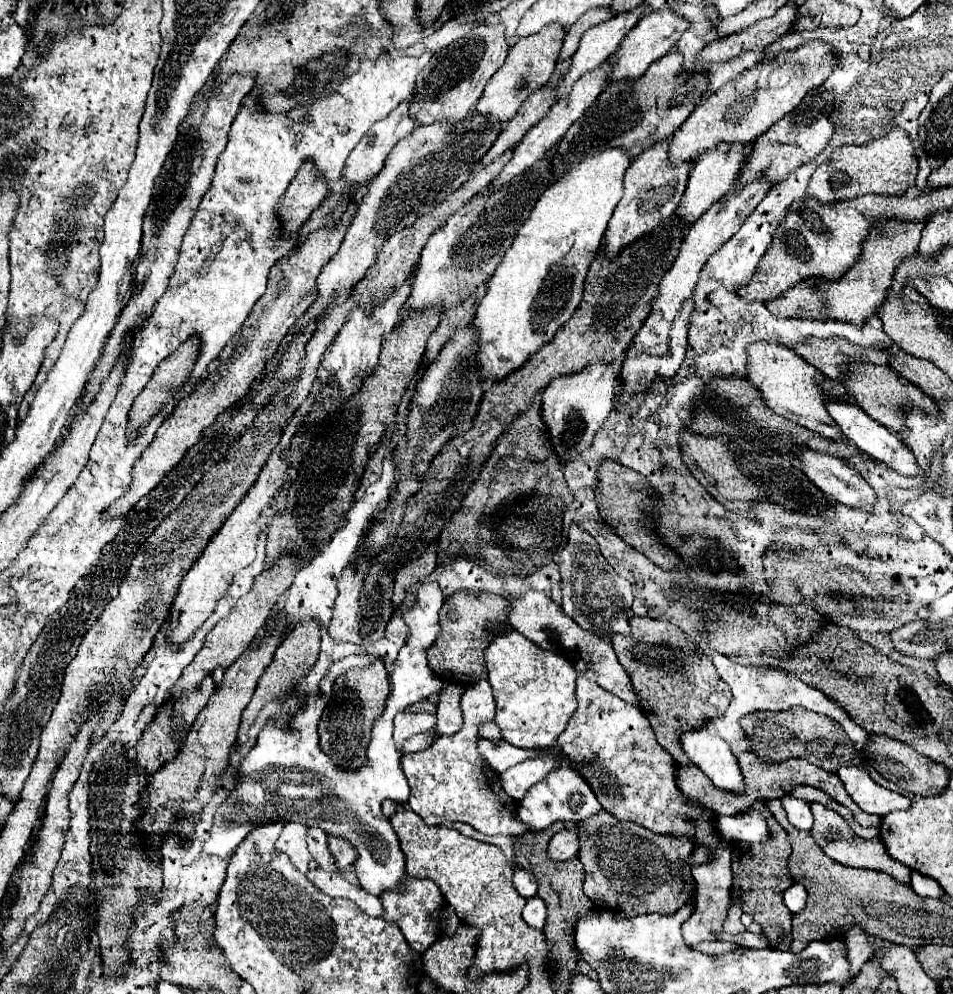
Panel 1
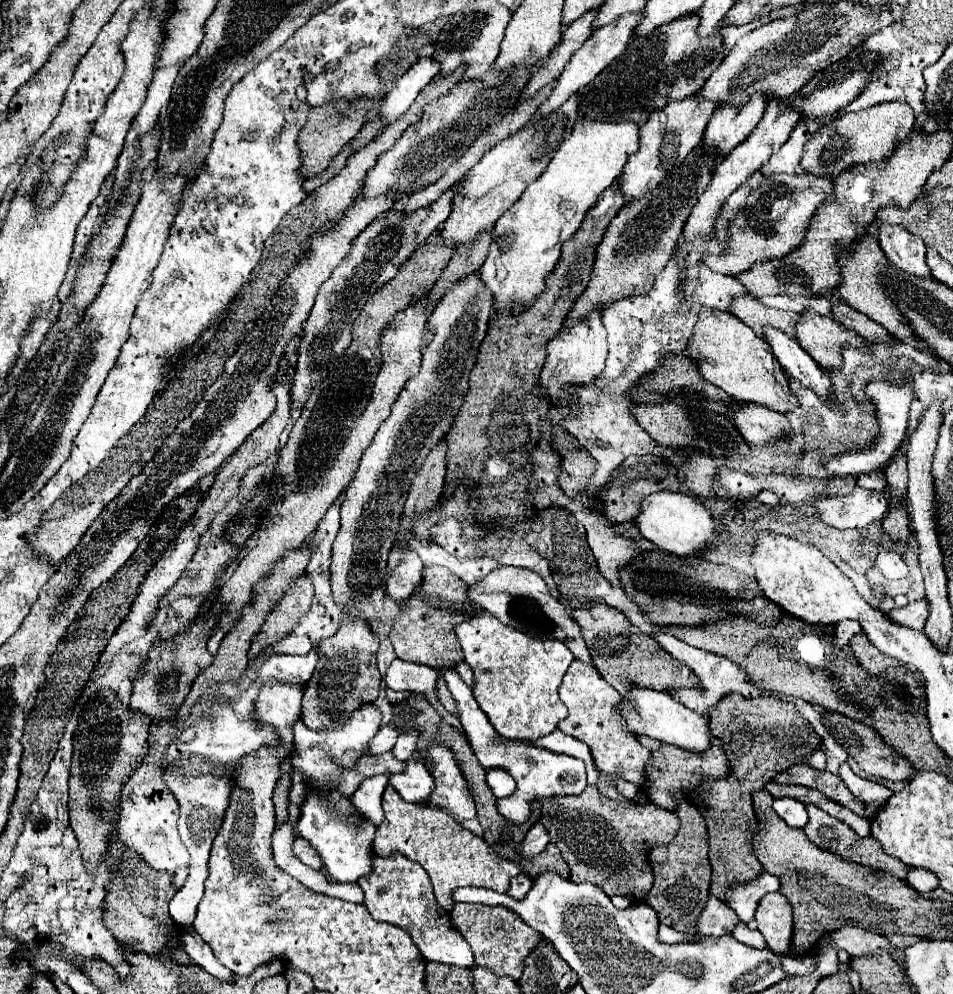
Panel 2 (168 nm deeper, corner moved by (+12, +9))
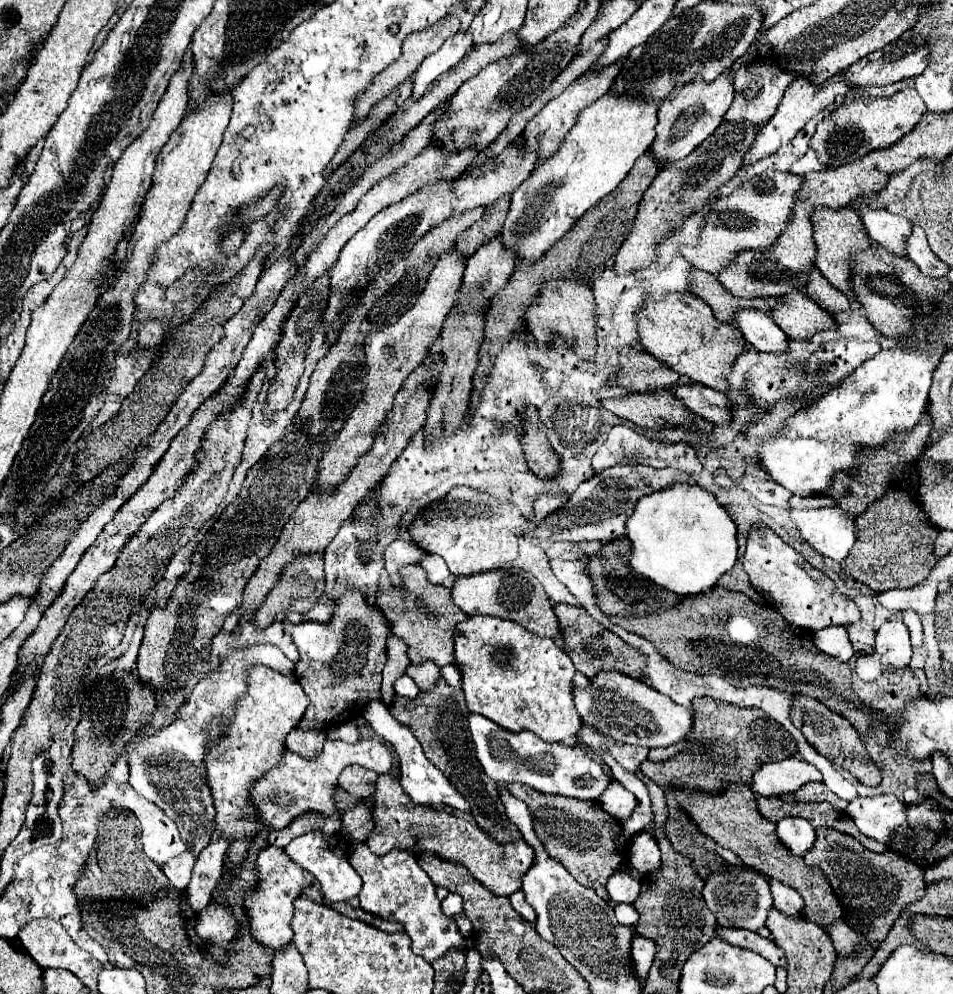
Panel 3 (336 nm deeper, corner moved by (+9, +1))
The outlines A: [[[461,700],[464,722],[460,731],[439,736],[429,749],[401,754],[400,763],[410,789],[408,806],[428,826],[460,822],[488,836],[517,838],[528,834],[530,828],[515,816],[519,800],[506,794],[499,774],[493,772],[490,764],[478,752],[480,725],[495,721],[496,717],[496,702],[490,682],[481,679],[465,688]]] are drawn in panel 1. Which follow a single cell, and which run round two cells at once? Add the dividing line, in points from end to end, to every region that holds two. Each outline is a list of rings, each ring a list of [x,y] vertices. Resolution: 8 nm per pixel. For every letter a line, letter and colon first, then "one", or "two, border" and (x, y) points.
A: one

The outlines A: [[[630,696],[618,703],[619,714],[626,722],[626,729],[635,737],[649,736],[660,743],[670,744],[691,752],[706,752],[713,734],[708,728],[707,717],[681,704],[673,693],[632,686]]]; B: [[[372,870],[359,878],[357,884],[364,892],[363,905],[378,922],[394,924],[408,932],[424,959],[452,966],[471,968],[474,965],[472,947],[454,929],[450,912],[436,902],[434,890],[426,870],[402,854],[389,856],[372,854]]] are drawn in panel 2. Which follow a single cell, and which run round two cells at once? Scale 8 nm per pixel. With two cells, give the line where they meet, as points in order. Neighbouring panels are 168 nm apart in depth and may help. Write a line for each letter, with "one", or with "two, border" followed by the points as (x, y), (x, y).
A: one
B: one

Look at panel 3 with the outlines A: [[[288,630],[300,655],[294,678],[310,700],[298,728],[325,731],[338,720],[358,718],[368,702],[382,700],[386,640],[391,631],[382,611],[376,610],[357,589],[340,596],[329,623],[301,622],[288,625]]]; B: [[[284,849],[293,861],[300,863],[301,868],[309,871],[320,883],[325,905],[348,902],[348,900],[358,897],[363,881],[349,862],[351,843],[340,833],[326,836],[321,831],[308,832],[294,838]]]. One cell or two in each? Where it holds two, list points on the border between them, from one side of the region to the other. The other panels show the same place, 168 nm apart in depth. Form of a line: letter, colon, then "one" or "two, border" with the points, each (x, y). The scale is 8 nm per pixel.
A: one
B: one

